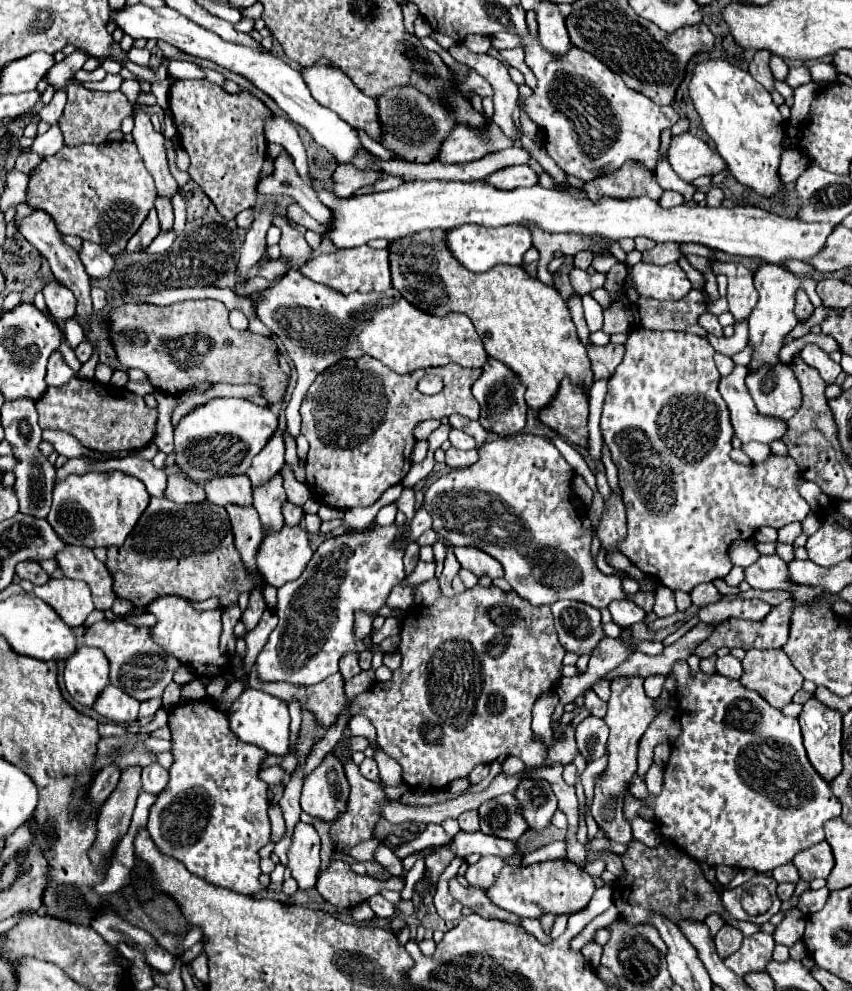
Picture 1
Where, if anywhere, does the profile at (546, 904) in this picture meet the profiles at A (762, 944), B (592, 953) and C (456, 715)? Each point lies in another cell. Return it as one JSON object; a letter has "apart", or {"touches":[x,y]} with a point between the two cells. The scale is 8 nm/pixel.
{"A":"apart","B":"apart","C":{"touches":[572,862]}}

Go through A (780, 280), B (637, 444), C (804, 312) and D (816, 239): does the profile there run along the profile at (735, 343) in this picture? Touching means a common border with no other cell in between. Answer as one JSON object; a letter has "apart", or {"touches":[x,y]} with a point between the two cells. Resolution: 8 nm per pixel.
{"A":{"touches":[747,332]},"B":{"touches":[711,345]},"C":"apart","D":"apart"}

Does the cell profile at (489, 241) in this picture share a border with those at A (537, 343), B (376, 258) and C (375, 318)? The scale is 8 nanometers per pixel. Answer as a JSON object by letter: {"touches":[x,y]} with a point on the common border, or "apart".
{"A":{"touches":[468,268]},"B":"apart","C":"apart"}

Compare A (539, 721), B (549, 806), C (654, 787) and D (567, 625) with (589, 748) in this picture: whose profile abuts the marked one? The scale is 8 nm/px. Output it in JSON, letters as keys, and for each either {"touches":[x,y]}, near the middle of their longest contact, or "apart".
{"A":"apart","B":"apart","C":"apart","D":"apart"}

